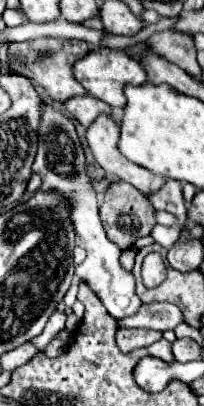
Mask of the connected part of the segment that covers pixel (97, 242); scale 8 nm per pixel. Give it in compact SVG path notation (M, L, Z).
M42 102L40 110L42 110L42 118L38 128L40 132L38 154L32 164L32 172L42 178L42 186L38 190L58 192L70 208L70 220L76 232L76 244L86 250L86 260L76 268L78 280L90 286L90 290L100 298L100 302L116 320L131 316L142 306L142 302L136 294L132 272L126 272L120 264L122 250L108 240L106 230L102 228L99 216L100 205L96 200L96 190L92 188L92 180L86 174L86 158L84 158L84 150L80 146L74 122L62 110L56 110L48 102Z

